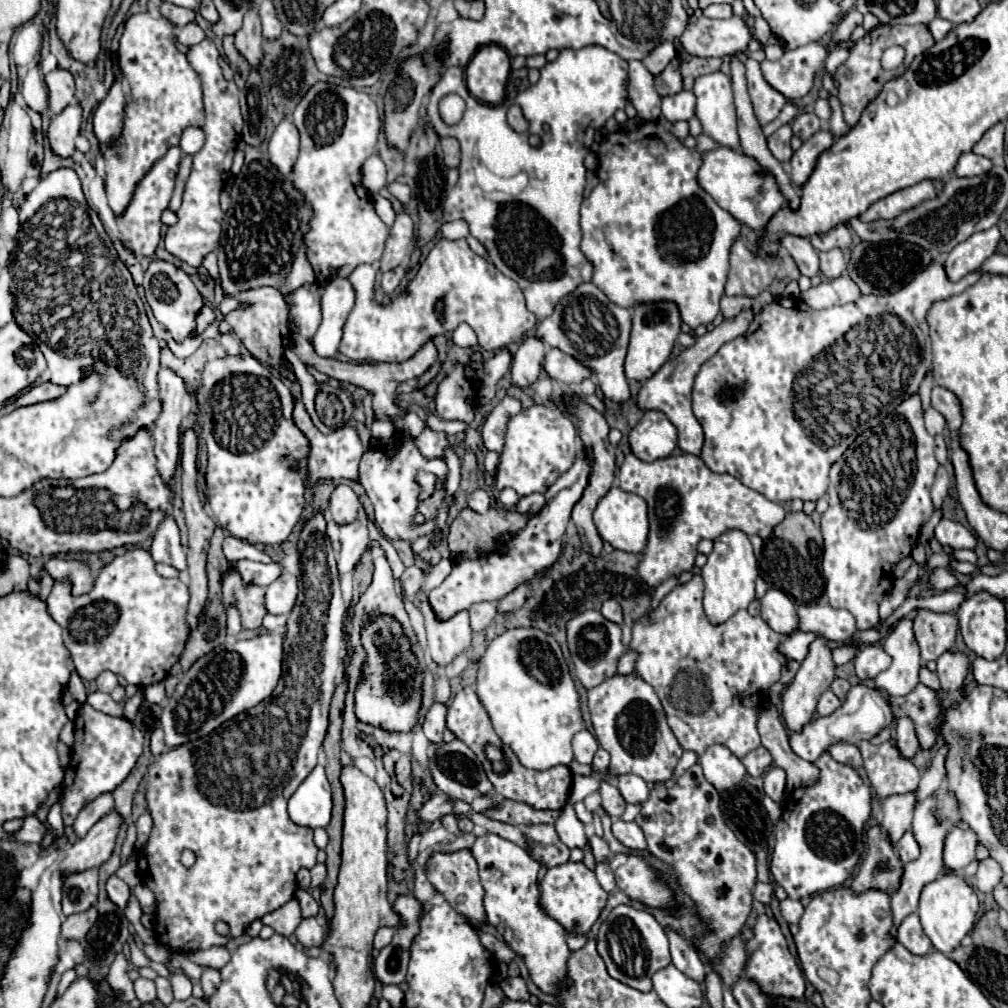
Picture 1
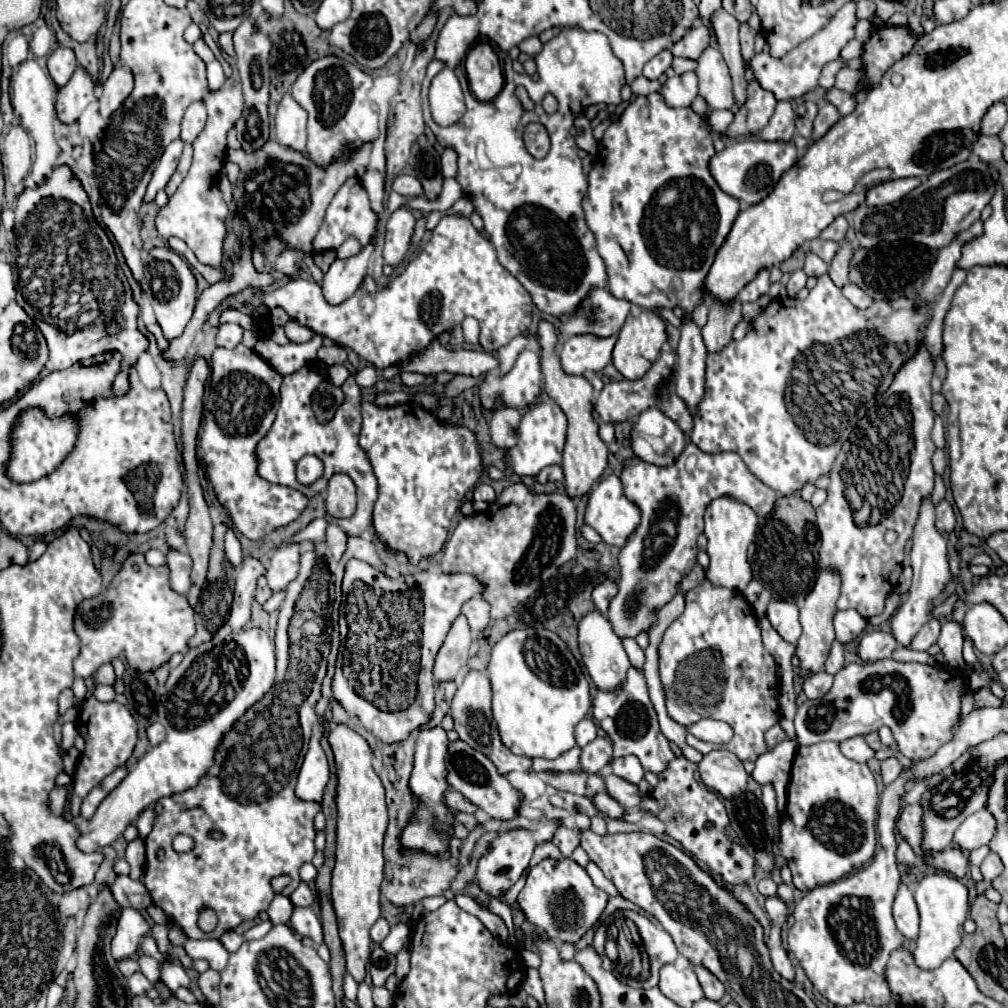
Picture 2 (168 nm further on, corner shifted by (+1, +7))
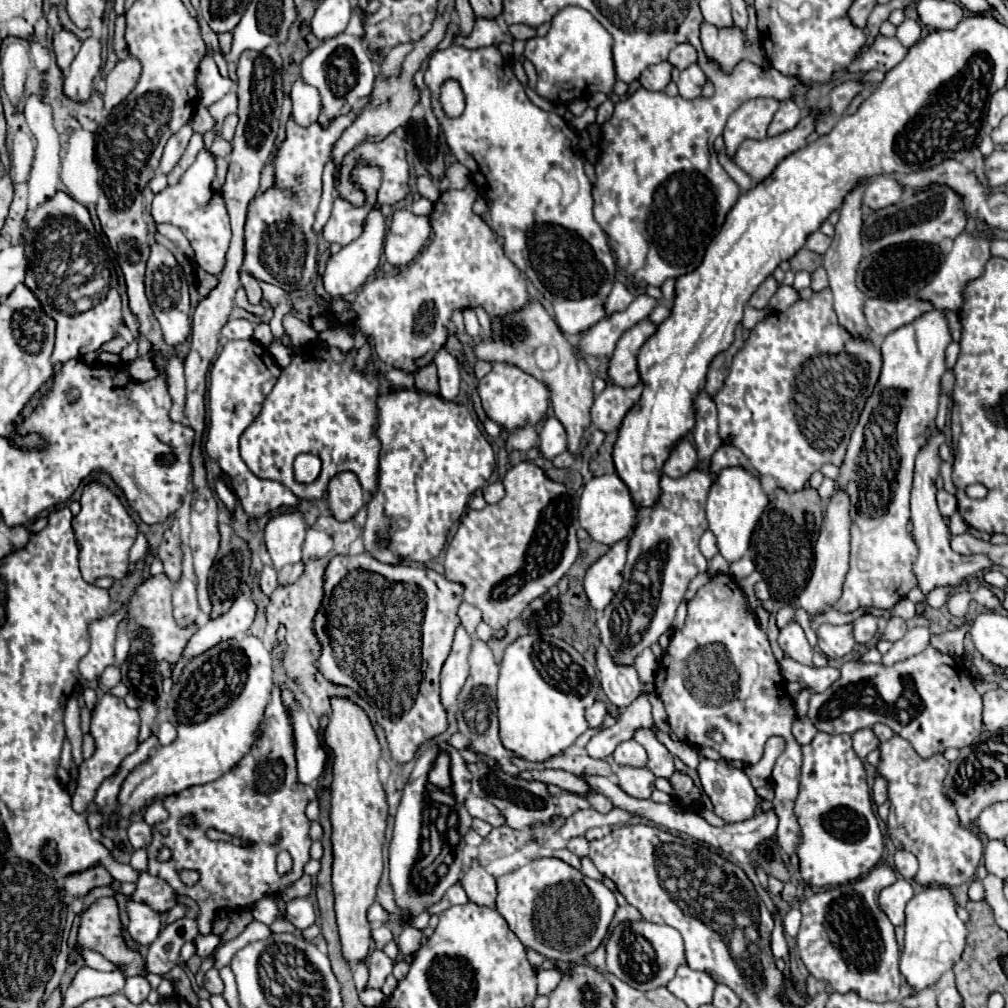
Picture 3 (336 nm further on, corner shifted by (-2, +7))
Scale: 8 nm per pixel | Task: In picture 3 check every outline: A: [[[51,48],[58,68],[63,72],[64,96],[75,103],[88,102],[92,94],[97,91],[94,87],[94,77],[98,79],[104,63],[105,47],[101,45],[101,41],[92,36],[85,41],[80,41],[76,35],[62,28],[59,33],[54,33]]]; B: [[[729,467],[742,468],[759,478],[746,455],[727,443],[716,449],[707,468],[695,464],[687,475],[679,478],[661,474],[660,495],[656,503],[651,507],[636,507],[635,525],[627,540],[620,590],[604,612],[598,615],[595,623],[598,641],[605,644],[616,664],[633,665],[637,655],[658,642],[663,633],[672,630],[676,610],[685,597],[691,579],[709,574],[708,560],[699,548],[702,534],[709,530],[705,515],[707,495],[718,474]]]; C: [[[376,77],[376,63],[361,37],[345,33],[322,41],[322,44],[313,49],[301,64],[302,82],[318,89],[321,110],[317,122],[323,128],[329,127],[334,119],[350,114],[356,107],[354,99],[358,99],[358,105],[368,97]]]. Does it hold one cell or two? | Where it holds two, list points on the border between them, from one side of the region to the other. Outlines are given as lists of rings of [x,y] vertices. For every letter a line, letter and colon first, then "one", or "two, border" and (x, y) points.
A: two, border (81, 41), (79, 51), (65, 72)
B: one
C: one

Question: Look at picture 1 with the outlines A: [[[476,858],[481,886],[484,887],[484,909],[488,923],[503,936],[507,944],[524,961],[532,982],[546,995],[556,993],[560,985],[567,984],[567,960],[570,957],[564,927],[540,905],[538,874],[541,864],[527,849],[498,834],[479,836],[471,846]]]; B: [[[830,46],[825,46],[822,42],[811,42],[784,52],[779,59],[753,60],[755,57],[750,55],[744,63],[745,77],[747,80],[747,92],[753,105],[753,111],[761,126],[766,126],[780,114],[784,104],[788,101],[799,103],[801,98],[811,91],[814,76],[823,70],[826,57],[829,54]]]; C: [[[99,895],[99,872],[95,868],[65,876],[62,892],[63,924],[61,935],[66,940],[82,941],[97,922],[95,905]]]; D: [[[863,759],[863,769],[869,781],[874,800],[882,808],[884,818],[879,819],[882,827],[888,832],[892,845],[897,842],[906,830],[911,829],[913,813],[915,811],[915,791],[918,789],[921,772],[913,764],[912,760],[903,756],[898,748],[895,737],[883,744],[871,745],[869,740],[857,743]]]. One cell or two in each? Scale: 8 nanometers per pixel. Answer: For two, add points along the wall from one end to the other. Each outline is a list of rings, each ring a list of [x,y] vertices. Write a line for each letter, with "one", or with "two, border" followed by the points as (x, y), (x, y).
A: one
B: two, border (761, 60), (760, 68), (763, 77), (789, 100)
C: two, border (94, 907), (91, 906), (79, 913), (72, 913), (64, 917)
D: two, border (914, 791), (890, 795), (879, 804)

